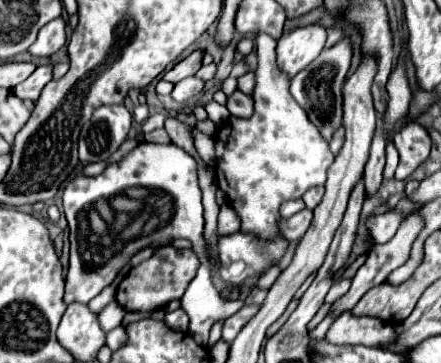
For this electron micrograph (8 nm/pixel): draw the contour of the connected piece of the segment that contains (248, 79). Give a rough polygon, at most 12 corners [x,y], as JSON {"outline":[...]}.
{"outline":[[255,72],[237,78],[237,90],[251,96],[255,88]]}

